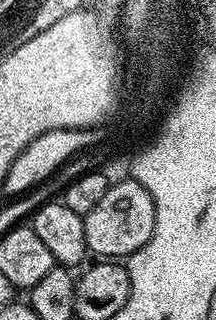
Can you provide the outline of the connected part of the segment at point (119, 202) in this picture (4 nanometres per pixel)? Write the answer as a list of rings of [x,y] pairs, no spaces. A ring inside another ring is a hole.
[[[126,178],[110,183],[95,210],[84,213],[87,246],[97,258],[128,258],[138,252],[155,230],[155,202],[139,181]]]

